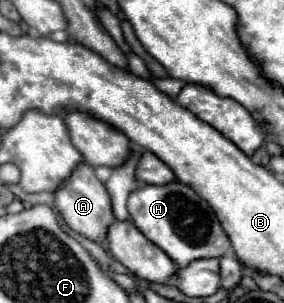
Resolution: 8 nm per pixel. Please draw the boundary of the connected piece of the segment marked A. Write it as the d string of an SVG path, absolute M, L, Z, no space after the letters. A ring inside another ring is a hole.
M79 163L73 169L71 177L67 181L63 181L61 187L57 187L55 209L59 211L59 215L65 219L65 223L73 231L77 231L97 243L105 241L105 225L109 225L109 221L115 221L113 211L109 209L109 193L105 193L105 185L95 177L95 169L87 163Z

